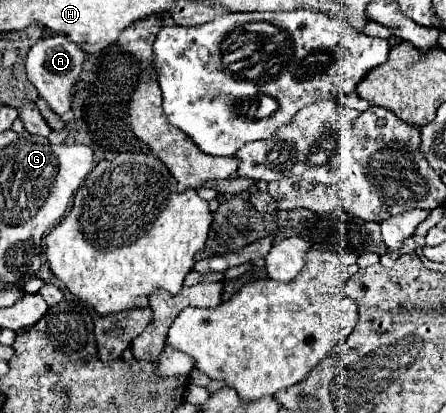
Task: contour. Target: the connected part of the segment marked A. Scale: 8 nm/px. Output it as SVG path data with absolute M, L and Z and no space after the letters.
M48 35L40 39L26 57L26 71L28 79L32 85L38 89L40 97L48 101L48 105L58 113L64 115L72 109L72 95L74 95L74 85L80 79L82 73L82 61L84 61L84 51L74 45L68 37L62 35Z

